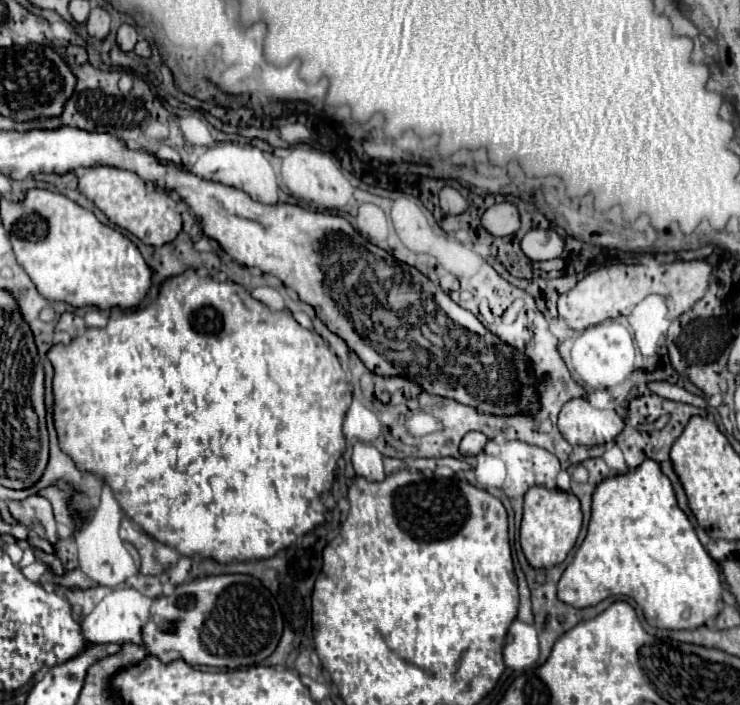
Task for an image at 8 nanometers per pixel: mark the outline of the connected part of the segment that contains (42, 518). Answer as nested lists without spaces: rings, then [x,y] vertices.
[[[30,495],[24,501],[10,501],[10,513],[16,521],[30,527],[32,535],[50,541],[52,545],[58,543],[56,521],[52,515],[52,505],[42,495]]]

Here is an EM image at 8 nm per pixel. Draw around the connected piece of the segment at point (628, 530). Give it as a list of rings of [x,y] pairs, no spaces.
[[[650,459],[630,473],[608,477],[608,481],[596,487],[588,535],[558,583],[560,601],[578,609],[596,605],[612,595],[632,597],[644,611],[646,621],[656,629],[698,629],[716,619],[722,611],[718,565],[702,547],[686,513],[678,507],[670,479],[662,473],[660,465]]]

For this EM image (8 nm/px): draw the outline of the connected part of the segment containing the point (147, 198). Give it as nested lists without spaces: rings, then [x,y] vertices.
[[[94,165],[80,175],[80,191],[96,203],[96,207],[118,227],[130,231],[140,241],[160,247],[176,239],[182,231],[182,215],[176,211],[180,199],[154,183],[146,183],[134,171]]]

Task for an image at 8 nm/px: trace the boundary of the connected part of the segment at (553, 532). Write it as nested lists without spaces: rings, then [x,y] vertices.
[[[534,485],[524,497],[524,519],[520,527],[520,545],[528,563],[536,569],[550,569],[566,559],[566,555],[576,545],[582,529],[582,509],[580,501],[570,491],[544,489]]]

